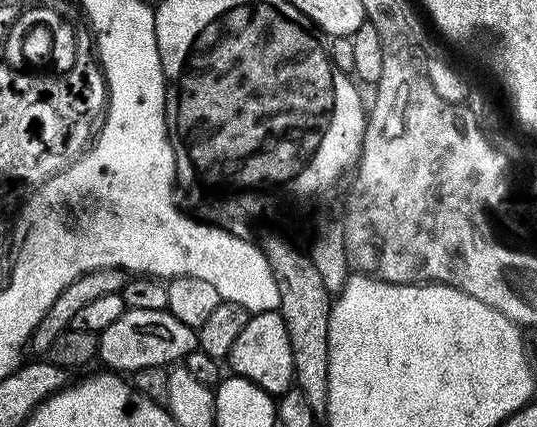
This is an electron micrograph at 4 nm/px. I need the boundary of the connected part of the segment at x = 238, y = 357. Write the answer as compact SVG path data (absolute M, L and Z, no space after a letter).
M268 310L267 312L250 315L247 327L239 334L231 346L231 352L225 359L232 375L249 379L274 396L280 396L294 385L294 361L291 353L290 336L287 326L283 323L280 311Z

